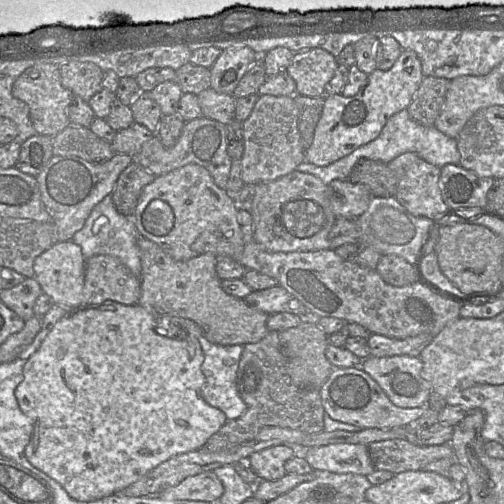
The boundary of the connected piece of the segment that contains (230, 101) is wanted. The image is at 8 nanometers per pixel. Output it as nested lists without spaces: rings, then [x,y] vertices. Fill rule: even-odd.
[[[211,88],[197,95],[202,117],[227,125],[235,118],[236,99],[231,94],[217,93]]]

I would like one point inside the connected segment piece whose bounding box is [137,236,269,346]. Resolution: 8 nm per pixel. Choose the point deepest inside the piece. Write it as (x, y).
(191, 289)

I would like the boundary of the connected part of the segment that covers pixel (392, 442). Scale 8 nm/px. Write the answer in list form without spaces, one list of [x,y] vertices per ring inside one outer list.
[[[387,439],[367,446],[375,469],[398,474],[409,470],[420,470],[427,463],[443,459],[455,459],[451,443],[425,446],[411,444],[407,439]]]

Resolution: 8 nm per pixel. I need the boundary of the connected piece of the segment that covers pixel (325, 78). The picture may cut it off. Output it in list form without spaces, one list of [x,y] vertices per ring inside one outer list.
[[[323,49],[294,53],[287,73],[294,80],[296,94],[305,97],[324,97],[329,81],[338,67],[337,58]]]

